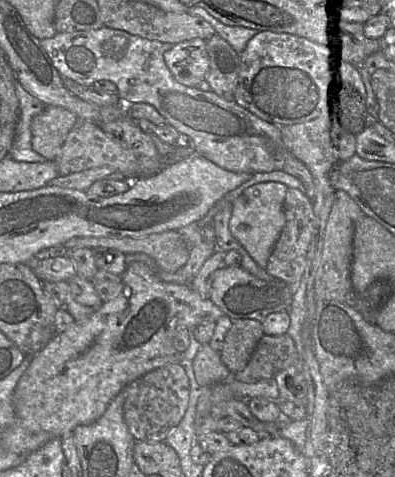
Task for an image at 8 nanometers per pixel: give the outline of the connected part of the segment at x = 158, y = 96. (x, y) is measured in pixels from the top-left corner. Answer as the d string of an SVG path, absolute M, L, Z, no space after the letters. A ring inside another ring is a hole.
M107 26L97 30L57 33L52 38L41 40L41 44L63 79L71 79L85 86L100 80L114 82L122 103L152 105L167 124L180 134L192 138L198 155L225 170L252 175L197 222L201 228L213 224L214 217L224 204L233 203L246 189L256 184L277 182L288 188L302 189L302 183L296 177L281 171L282 161L276 159L277 150L284 148L280 127L260 119L235 101L222 98L213 91L180 84L164 59L164 53L174 44L149 40Z

